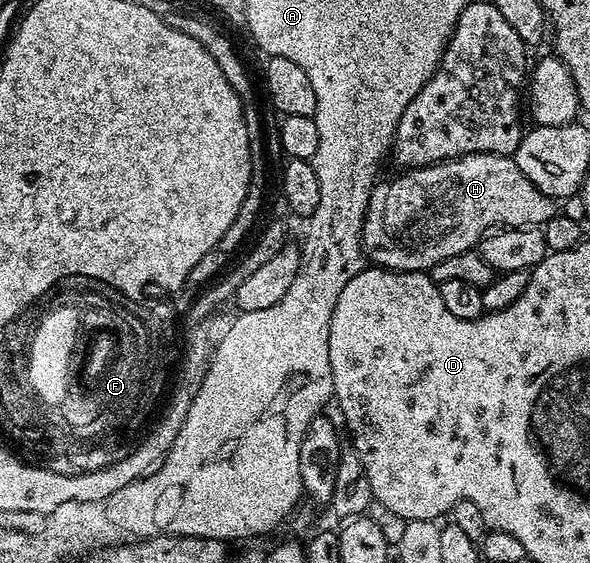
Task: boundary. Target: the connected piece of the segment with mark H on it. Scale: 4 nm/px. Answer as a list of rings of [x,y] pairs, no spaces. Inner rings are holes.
[[[474,153],[461,159],[446,159],[442,163],[429,163],[426,167],[413,167],[400,174],[404,175],[396,175],[385,183],[380,181],[373,186],[360,234],[367,262],[385,267],[388,271],[431,272],[438,261],[473,250],[486,233],[501,225],[505,228],[543,228],[545,221],[558,211],[554,200],[524,176],[515,158],[506,155]]]

